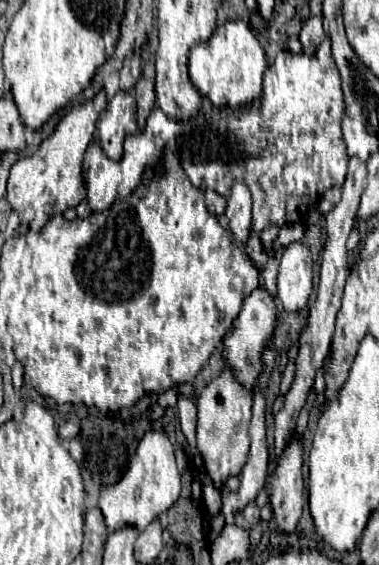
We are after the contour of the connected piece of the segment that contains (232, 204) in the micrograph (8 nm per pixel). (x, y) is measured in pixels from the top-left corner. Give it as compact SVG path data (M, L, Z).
M235 180L231 194L227 198L225 216L229 218L229 228L233 232L233 238L237 244L243 244L249 234L251 226L251 192L245 186L245 182Z

